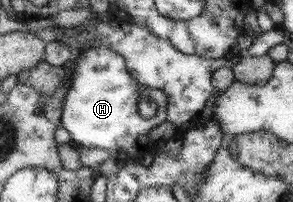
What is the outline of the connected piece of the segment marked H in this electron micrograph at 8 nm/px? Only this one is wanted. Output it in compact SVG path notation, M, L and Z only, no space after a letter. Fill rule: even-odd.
M95 46L73 59L71 79L60 108L60 124L78 146L111 150L120 164L137 162L155 152L157 143L148 140L146 134L165 121L166 105L162 91L139 85L128 74L124 59L119 54L105 46ZM140 98L156 104L151 118L144 119L138 115L136 106Z

